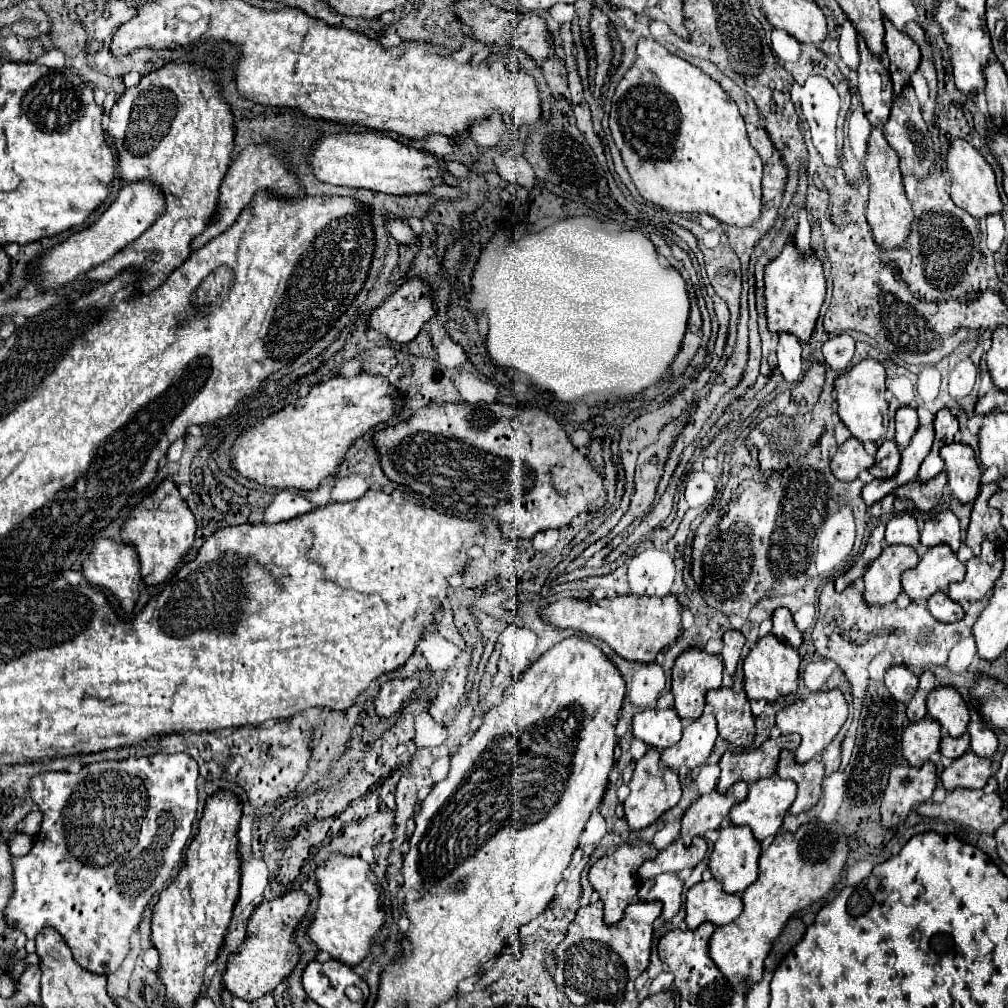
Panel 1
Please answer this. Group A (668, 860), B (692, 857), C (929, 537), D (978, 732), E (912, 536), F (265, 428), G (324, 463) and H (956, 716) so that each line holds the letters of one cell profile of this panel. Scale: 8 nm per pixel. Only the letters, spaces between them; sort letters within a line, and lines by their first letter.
A B
C
D
E
F G
H

